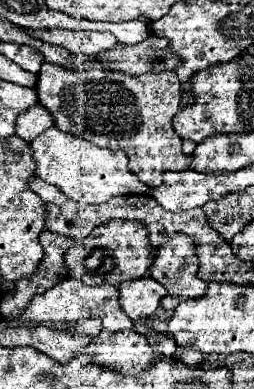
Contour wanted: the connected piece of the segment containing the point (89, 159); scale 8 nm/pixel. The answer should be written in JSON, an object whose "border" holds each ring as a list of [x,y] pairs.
{"border":[[[50,127],[42,135],[38,135],[30,143],[30,149],[32,149],[34,161],[38,165],[36,175],[40,179],[44,179],[46,183],[58,185],[74,201],[100,205],[116,195],[128,195],[128,193],[148,195],[148,187],[142,185],[136,179],[136,175],[130,173],[128,157],[124,151],[100,149],[100,147],[88,143],[86,139],[60,131],[58,127]]]}

